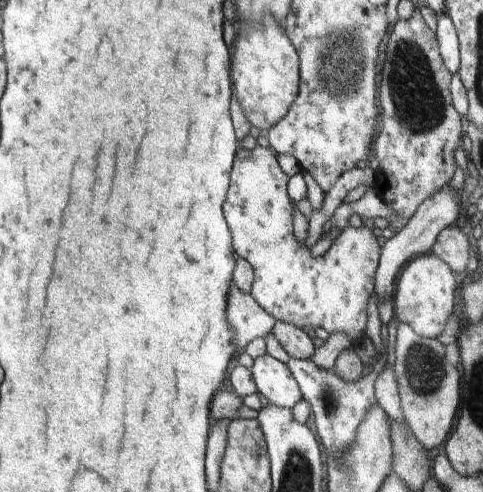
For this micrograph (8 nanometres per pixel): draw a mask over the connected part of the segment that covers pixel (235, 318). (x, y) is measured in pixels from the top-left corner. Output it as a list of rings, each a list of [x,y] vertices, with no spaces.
[[[233,282],[229,285],[225,314],[236,351],[269,334],[276,322],[250,294],[241,292]]]

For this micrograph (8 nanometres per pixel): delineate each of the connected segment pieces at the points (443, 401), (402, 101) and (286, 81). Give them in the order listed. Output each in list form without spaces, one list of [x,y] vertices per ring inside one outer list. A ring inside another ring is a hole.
[[[399,322],[394,370],[403,416],[416,441],[427,452],[444,445],[461,402],[460,369],[447,362],[445,347],[437,339],[420,337],[410,326]]]
[[[415,8],[411,18],[398,19],[393,26],[390,40],[386,44],[388,48],[382,66],[382,81],[378,82],[380,112],[373,138],[372,157],[378,160],[378,169],[375,170],[376,184],[373,189],[394,212],[395,218],[388,221],[388,227],[396,233],[406,226],[422,202],[450,184],[457,168],[454,153],[462,144],[462,118],[454,109],[451,100],[452,74],[445,68],[435,33],[426,26],[421,8]],[[448,142],[452,147],[446,150]]]
[[[266,13],[261,26],[236,23],[236,36],[231,54],[230,81],[233,93],[251,126],[260,131],[273,128],[288,114],[300,91],[299,57],[296,48],[276,17]]]

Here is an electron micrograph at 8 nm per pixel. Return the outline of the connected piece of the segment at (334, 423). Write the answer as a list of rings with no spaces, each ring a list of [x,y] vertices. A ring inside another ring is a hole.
[[[290,358],[287,366],[298,384],[303,400],[310,404],[314,424],[326,452],[339,458],[342,451],[353,445],[358,426],[377,403],[374,389],[377,370],[372,367],[358,381],[345,382],[334,375],[333,370],[317,368],[309,359]]]

